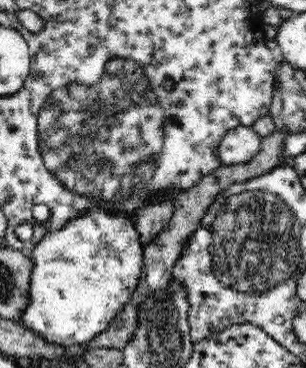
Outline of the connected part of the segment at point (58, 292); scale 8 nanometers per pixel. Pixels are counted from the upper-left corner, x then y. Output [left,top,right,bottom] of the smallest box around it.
[19,204,143,348]

